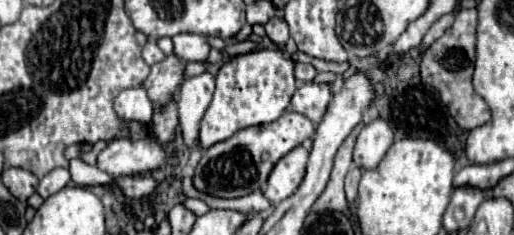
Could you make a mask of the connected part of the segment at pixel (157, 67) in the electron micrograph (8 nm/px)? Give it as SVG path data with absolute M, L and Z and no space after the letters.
M175 54L151 66L149 78L143 82L149 100L153 106L163 108L171 100L175 100L181 84L185 80L185 62Z

